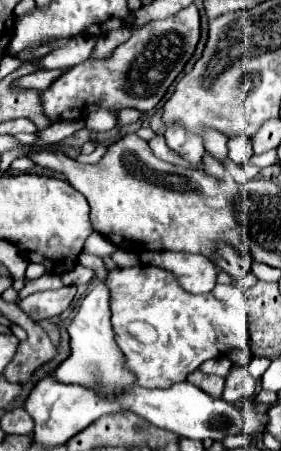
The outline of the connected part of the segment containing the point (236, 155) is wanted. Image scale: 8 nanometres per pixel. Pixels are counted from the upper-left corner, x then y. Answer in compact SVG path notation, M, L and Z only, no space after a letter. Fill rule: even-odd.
M231 138L227 142L227 148L229 148L227 156L239 166L243 166L253 155L252 142L249 138Z

